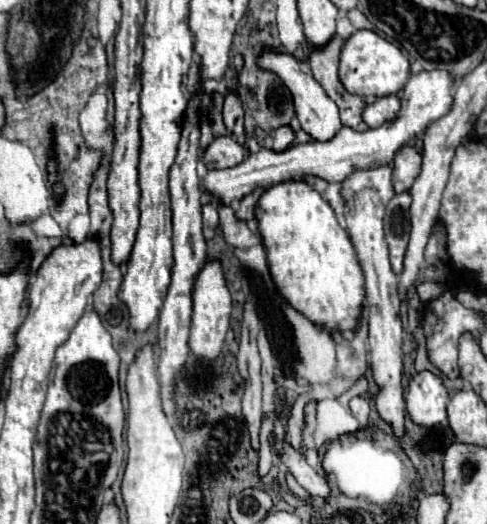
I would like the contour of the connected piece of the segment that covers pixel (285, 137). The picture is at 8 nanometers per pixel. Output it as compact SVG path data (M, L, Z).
M281 127L277 129L277 133L273 133L273 151L285 151L293 145L295 133L291 131L291 127Z

